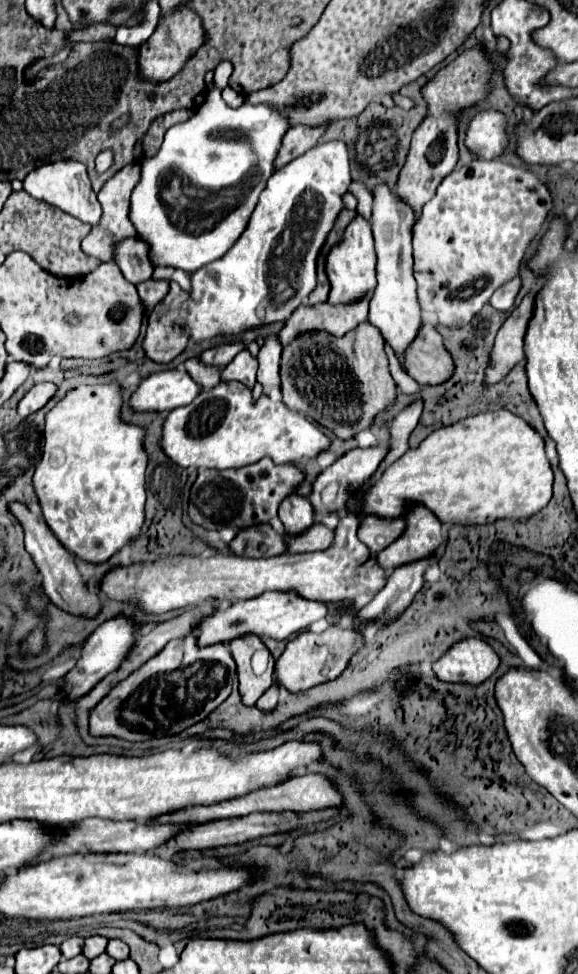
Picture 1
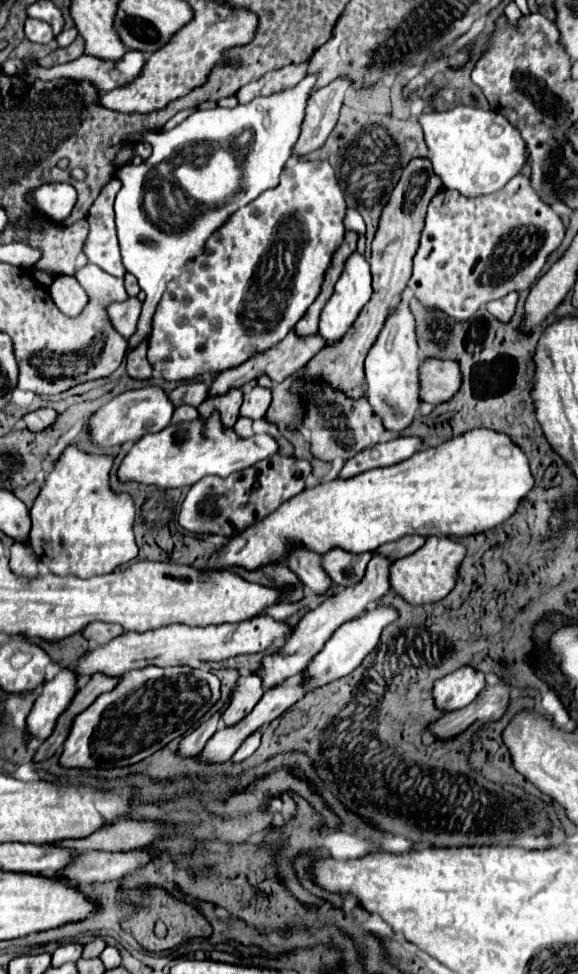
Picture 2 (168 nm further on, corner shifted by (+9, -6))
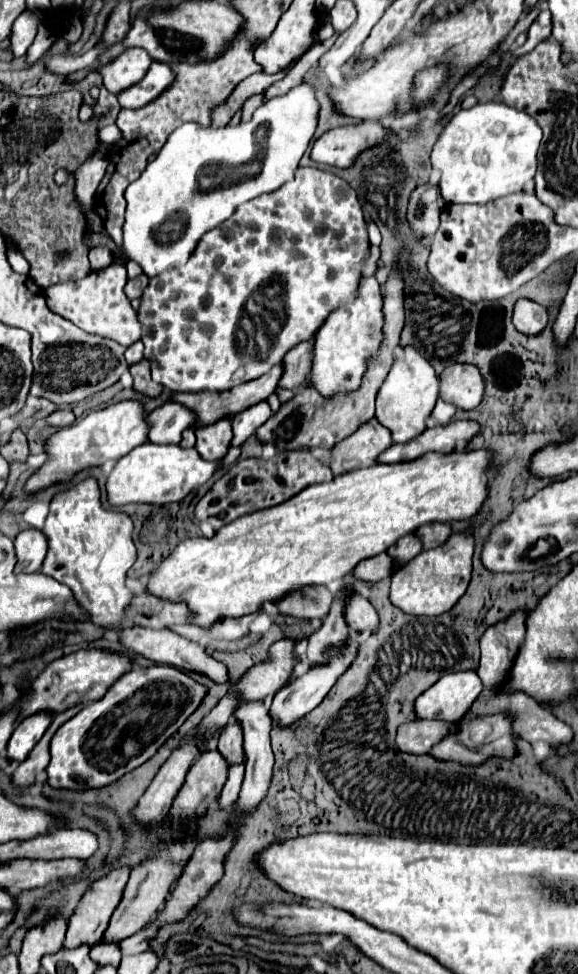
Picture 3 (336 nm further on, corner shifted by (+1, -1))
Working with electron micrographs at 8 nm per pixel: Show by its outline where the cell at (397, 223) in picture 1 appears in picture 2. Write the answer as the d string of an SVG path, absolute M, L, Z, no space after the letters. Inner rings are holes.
M401 300L399 306L387 318L375 346L371 346L371 354L367 354L365 362L365 380L367 380L367 398L375 410L383 418L383 426L387 430L403 430L407 428L419 406L419 364L423 360L423 352L417 346L417 322L411 314L409 300Z

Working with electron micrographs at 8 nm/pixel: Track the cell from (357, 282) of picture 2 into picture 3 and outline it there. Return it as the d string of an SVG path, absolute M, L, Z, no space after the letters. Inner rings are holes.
M363 277L361 287L359 287L359 295L351 303L343 303L337 311L333 311L331 317L325 321L325 325L315 335L311 371L307 375L309 385L313 385L313 389L317 389L319 395L323 395L327 399L337 397L341 393L345 393L345 395L353 393L361 385L361 377L367 371L369 361L377 355L381 343L383 343L383 297L381 297L381 289L379 289L379 283L375 277Z

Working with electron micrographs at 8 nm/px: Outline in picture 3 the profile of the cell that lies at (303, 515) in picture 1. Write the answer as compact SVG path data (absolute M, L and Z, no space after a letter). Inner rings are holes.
M355 591L347 599L345 607L347 607L345 617L347 617L347 623L349 623L349 631L353 631L353 633L363 633L363 631L377 633L379 617L377 617L373 605L361 593Z

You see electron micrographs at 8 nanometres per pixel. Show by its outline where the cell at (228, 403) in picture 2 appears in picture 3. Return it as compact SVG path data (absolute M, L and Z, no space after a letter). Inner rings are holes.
M219 419L215 425L195 431L195 449L205 457L205 461L219 461L227 455L231 441L231 419Z

